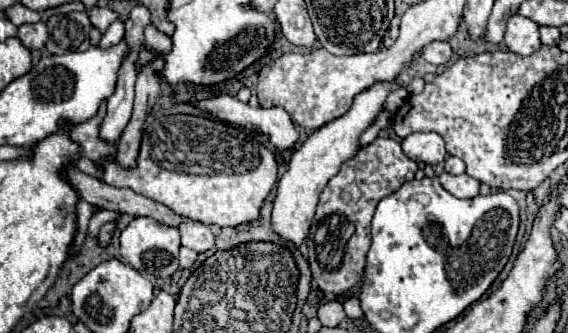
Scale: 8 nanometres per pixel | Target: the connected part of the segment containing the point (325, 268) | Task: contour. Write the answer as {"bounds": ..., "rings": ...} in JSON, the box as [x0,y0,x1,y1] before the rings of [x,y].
{"bounds":[306,137,418,295],"rings":[[[378,137],[374,143],[362,147],[352,159],[348,159],[328,181],[320,193],[318,209],[306,239],[308,265],[312,269],[314,281],[324,293],[342,295],[358,285],[364,273],[366,253],[372,243],[370,223],[376,205],[406,181],[412,181],[416,171],[418,165],[404,155],[396,139]]]}

